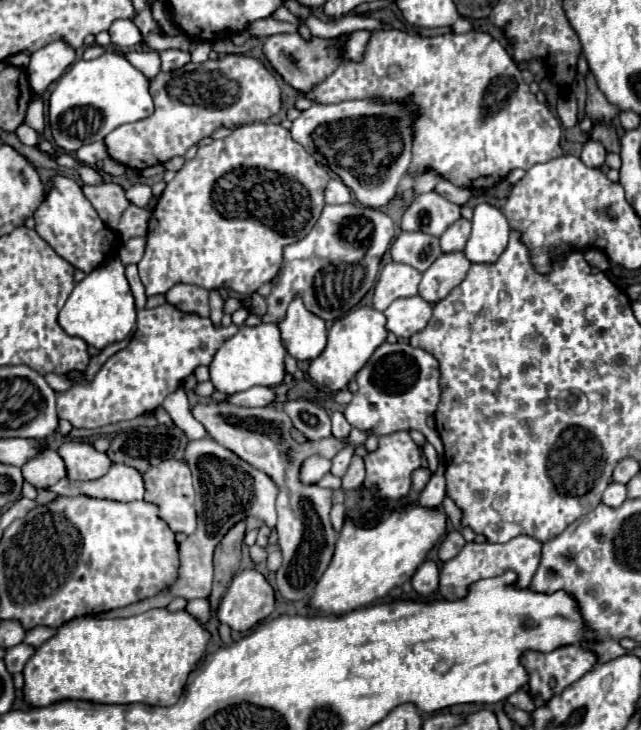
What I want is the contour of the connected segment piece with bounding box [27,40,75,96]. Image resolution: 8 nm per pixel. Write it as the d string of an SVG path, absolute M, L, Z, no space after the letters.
M61 40L55 44L49 44L47 48L41 48L39 52L31 54L31 64L27 68L27 78L31 84L31 90L41 96L47 86L61 78L67 66L71 66L75 60L75 50L67 48Z

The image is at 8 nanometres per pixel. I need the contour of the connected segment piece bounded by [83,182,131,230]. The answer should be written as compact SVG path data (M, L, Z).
M115 182L97 184L97 186L83 186L83 194L89 198L93 208L101 216L101 220L113 230L117 228L121 214L131 204L125 196L125 190Z

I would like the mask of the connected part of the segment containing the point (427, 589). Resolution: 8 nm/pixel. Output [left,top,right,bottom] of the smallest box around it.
[411,560,439,596]

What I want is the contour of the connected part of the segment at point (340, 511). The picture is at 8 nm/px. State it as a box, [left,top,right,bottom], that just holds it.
[331,504,345,532]

